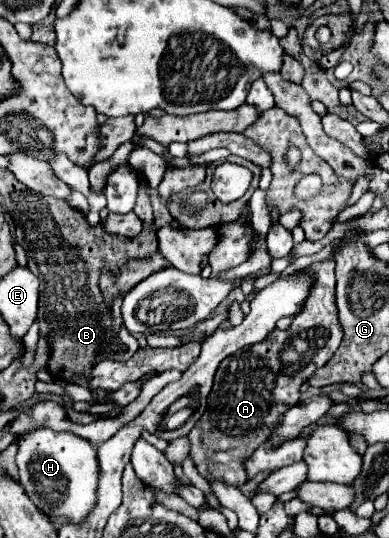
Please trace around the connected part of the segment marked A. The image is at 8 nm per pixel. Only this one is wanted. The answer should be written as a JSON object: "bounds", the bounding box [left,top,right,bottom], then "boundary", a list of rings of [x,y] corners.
{"bounds":[188,259,342,487],"boundary":[[[332,259],[308,265],[304,275],[310,275],[314,281],[292,327],[288,331],[274,329],[264,341],[228,355],[214,375],[208,407],[188,433],[190,459],[206,479],[220,479],[232,487],[242,487],[248,481],[242,461],[264,443],[274,427],[278,427],[284,411],[298,403],[300,385],[334,355],[342,341],[334,297],[336,279]]]}

